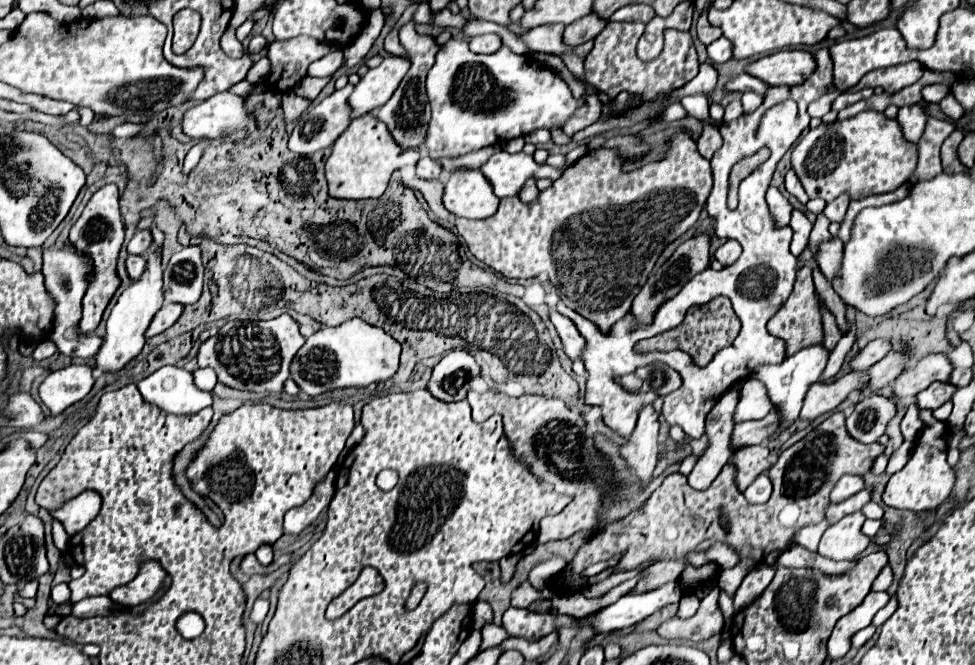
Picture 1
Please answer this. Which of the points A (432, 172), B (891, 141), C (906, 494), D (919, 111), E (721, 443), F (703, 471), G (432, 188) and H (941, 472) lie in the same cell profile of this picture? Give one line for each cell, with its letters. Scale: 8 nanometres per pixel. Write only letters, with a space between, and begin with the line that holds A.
A
B
C H
D
E F
G

